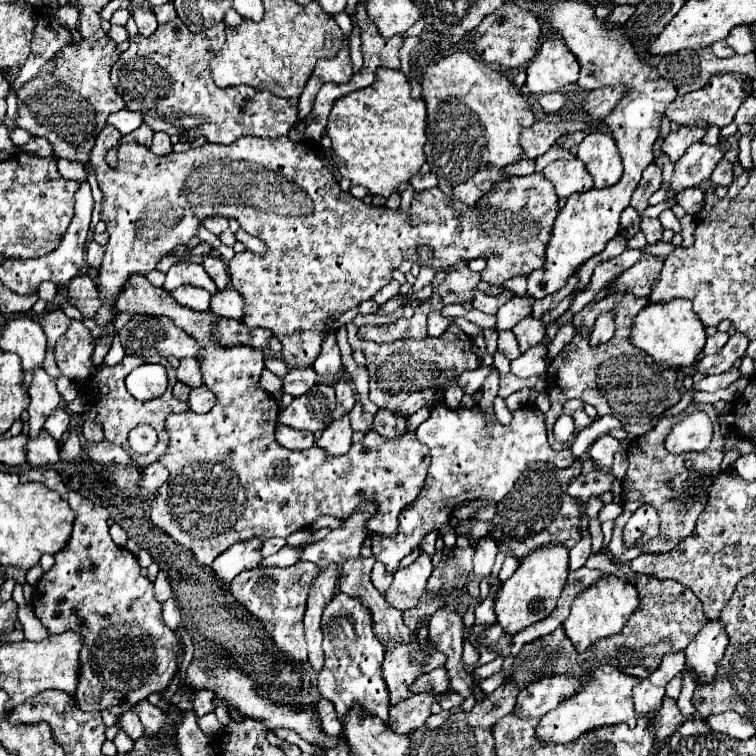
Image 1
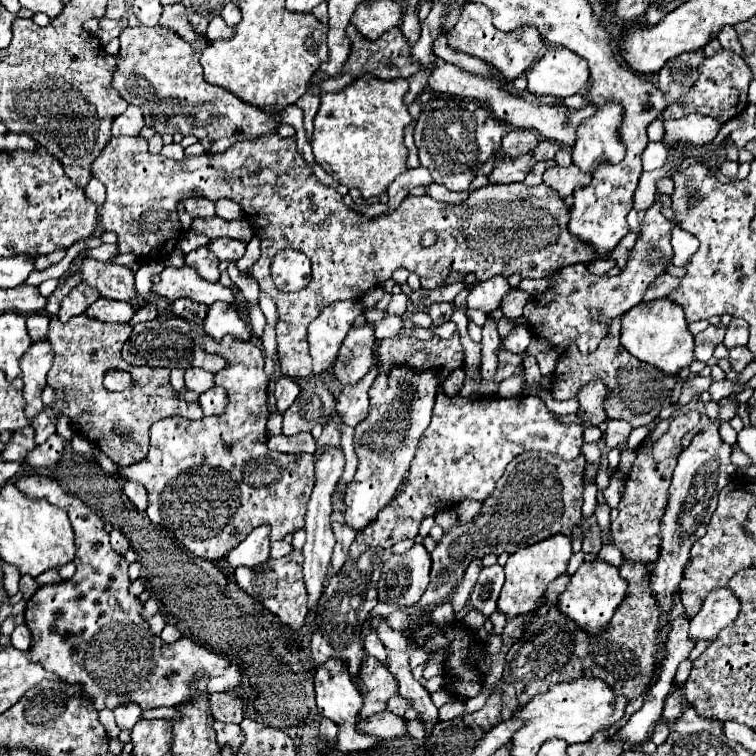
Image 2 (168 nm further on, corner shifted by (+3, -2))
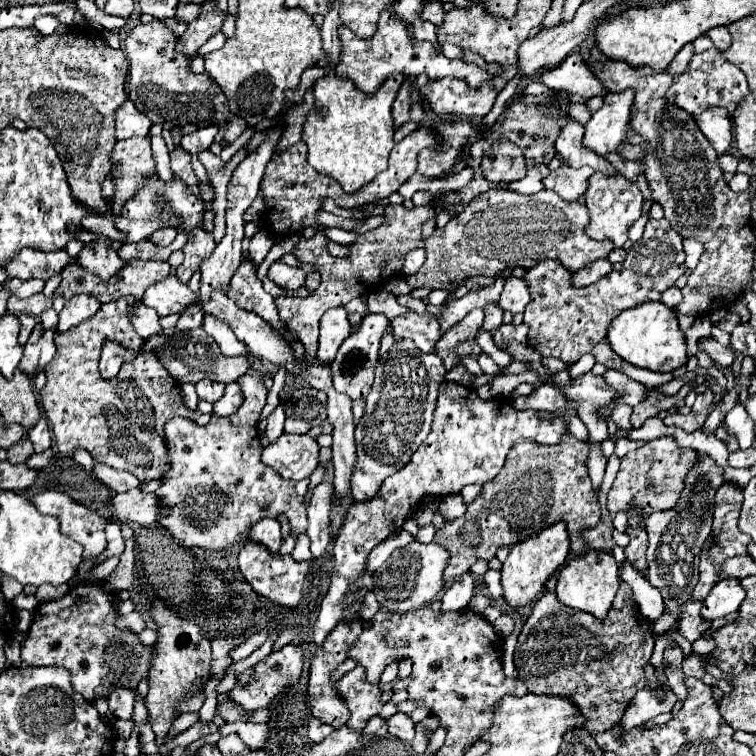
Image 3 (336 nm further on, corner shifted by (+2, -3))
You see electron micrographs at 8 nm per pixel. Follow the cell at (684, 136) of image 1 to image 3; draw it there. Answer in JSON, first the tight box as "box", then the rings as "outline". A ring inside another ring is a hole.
{"box":[695,109,733,155],"outline":[[[707,109],[703,115],[695,117],[701,133],[711,141],[711,145],[715,147],[715,151],[719,155],[723,155],[729,149],[731,141],[733,141],[733,133],[731,133],[731,117],[725,109]]]}

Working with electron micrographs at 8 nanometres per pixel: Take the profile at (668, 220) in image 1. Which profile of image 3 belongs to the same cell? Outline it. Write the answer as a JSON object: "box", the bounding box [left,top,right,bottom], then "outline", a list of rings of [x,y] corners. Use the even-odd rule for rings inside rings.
{"box":[683,239,703,269],"outline":[[[683,239],[683,247],[685,247],[685,265],[687,269],[695,269],[699,263],[699,257],[703,253],[703,245],[695,239]]]}

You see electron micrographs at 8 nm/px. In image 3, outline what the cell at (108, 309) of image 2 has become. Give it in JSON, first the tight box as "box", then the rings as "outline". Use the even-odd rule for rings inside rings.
{"box":[131,303,163,339],"outline":[[[139,303],[137,309],[133,311],[131,323],[133,323],[135,331],[137,331],[143,339],[149,339],[149,337],[161,333],[161,329],[163,329],[161,323],[159,323],[159,317],[157,317],[157,313],[155,313],[155,309],[145,307],[143,303]]]}

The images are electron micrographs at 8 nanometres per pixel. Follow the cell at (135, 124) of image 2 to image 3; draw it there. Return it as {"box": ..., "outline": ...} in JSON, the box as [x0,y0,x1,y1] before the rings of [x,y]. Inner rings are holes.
{"box":[117,99,151,139],"outline":[[[127,99],[117,109],[117,139],[129,139],[129,137],[147,137],[151,129],[151,121],[133,105],[131,99]]]}

